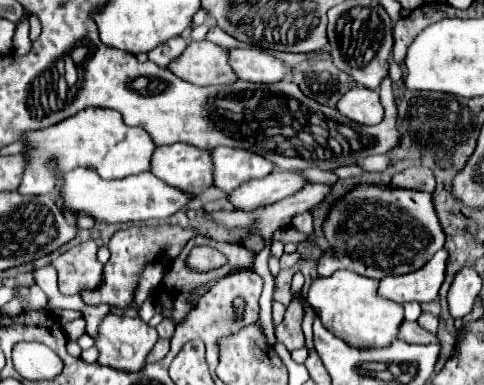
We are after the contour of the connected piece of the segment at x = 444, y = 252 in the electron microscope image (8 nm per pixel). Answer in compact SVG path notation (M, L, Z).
M440 249L422 269L406 275L390 275L380 281L380 295L392 301L428 303L438 297L446 277L448 249Z

